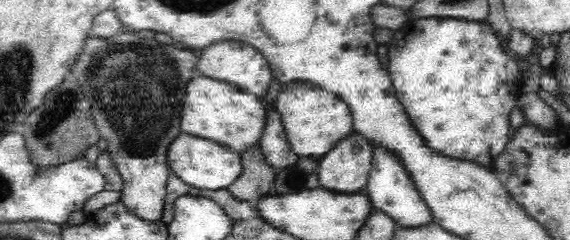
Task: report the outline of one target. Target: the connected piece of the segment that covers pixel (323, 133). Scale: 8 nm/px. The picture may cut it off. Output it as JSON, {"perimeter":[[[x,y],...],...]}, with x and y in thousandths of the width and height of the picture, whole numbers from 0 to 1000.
{"perimeter":[[[528,354],[511,379],[493,383],[484,413],[484,450],[496,496],[500,575],[511,604],[511,629],[525,654],[565,654],[588,617],[593,588],[619,554],[612,450],[584,383]]]}

